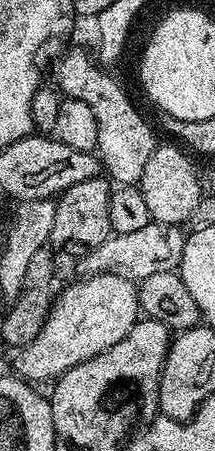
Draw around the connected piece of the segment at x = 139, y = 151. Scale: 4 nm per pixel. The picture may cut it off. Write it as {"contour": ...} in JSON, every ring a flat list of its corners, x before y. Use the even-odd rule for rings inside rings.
{"contour":[[82,49,68,50,54,69,54,81,62,95,80,99,80,103,88,103,88,107,92,107,98,132,96,156,105,176,118,185,137,185,156,147,154,129,146,122,145,115,134,106,133,99,122,90,121,83,109,77,102,70,105,68,91,54,90,57]]}

